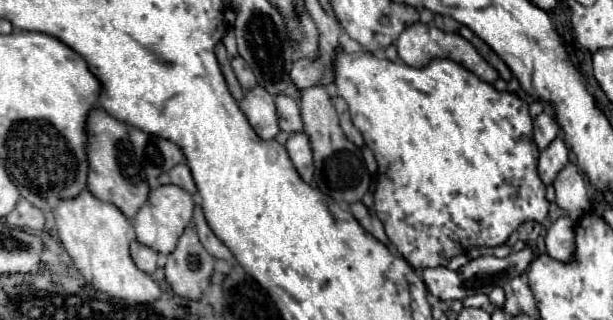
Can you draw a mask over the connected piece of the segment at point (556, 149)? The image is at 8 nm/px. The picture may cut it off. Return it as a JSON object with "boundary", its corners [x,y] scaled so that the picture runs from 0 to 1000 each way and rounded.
{"boundary":[[[907,425],[907,438],[900,438],[900,450],[894,450],[894,463],[887,463],[887,475],[881,475],[878,544],[891,581],[897,581],[904,569],[907,544],[917,531],[917,519],[927,506],[927,494],[930,494],[927,463],[923,463],[917,425]]]}

